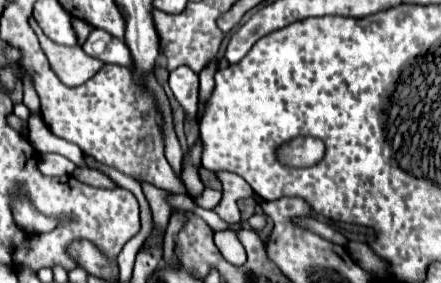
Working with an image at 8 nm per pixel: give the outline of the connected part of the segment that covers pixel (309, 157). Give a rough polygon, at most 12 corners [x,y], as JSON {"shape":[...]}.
{"shape":[[299,136],[279,150],[289,166],[311,166],[323,158],[321,140]]}

